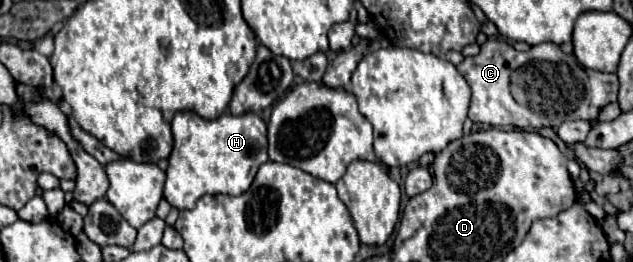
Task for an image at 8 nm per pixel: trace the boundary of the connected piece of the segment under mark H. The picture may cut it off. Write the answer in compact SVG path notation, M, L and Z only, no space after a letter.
M179 112L171 122L171 128L175 146L169 156L167 182L163 194L169 200L169 204L179 210L193 208L195 202L205 194L231 194L231 196L243 194L251 186L259 166L267 162L267 126L255 112L245 112L243 116L223 114L215 120L205 120L195 112Z

